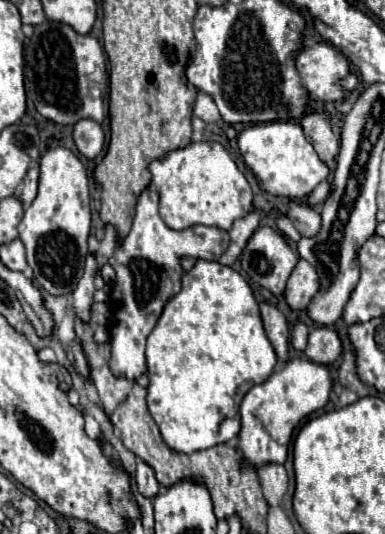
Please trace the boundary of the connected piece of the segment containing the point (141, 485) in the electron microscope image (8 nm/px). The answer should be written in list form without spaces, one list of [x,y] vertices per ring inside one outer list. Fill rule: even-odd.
[[[139,461],[137,465],[137,489],[145,497],[155,497],[159,491],[159,481],[155,479],[153,467],[149,467],[145,461]]]

